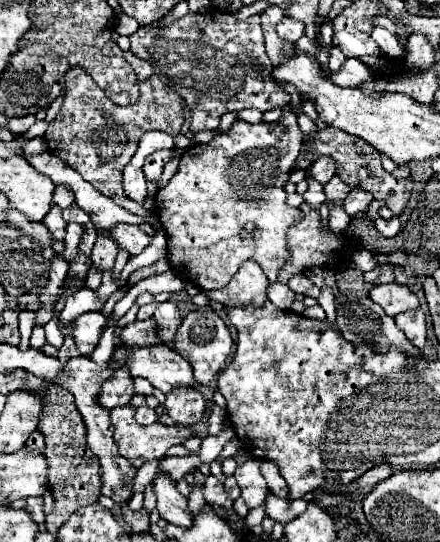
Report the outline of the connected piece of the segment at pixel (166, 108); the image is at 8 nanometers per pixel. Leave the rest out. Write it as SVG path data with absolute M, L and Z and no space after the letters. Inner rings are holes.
M106 42L102 53L105 56L123 56L134 66L134 72L140 84L138 102L128 104L128 106L114 104L104 94L104 90L98 90L100 86L94 82L94 78L84 68L74 66L64 76L64 86L66 86L64 104L56 120L48 124L44 138L48 140L50 152L62 158L72 170L76 170L86 182L90 182L100 194L112 198L118 206L134 212L136 216L146 218L146 214L150 214L152 210L148 210L144 204L138 204L126 196L122 188L122 170L132 160L142 134L146 134L149 130L159 130L176 136L180 132L182 122L184 122L182 98L178 92L164 86L148 62L134 56L132 52L122 52L116 42ZM106 134L114 134L114 136L106 136Z

